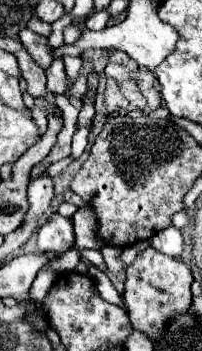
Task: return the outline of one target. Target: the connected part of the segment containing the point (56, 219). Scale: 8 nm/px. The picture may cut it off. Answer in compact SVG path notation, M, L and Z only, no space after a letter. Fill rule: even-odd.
M58 213L48 217L48 223L44 223L38 231L38 249L40 251L52 251L60 249L60 253L68 251L74 243L74 227L70 217L62 217Z

